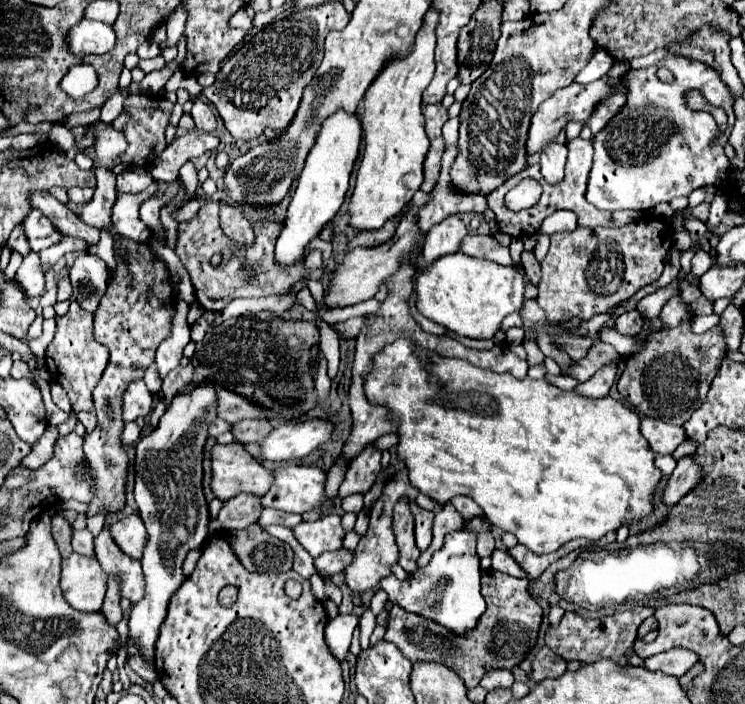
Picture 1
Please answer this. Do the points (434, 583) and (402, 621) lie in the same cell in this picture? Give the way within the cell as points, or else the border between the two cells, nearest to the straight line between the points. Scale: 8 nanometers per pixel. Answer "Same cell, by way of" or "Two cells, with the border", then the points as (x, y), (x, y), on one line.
Two cells, with the border (394, 605), (399, 606), (406, 612), (427, 618), (429, 621), (443, 626), (448, 632), (460, 638)

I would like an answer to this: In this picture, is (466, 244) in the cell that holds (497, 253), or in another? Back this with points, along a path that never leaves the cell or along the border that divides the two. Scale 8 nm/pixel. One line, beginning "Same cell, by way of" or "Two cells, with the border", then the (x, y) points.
Same cell, by way of (482, 250)

